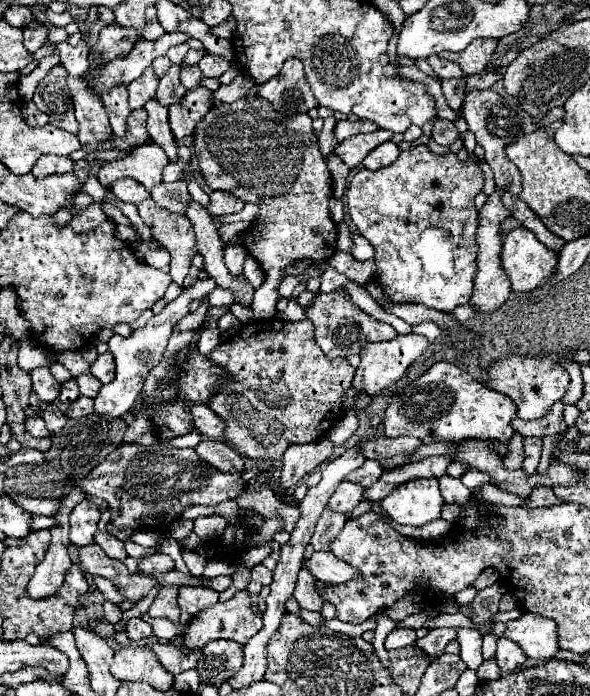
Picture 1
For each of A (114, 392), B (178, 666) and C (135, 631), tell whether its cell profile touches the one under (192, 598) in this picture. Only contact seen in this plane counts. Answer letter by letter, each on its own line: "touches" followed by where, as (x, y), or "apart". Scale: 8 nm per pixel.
A: apart
B: apart
C: apart

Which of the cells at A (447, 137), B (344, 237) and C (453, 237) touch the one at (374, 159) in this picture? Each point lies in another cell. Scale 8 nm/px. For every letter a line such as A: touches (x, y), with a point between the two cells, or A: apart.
A: apart
B: apart
C: touches (381, 167)

